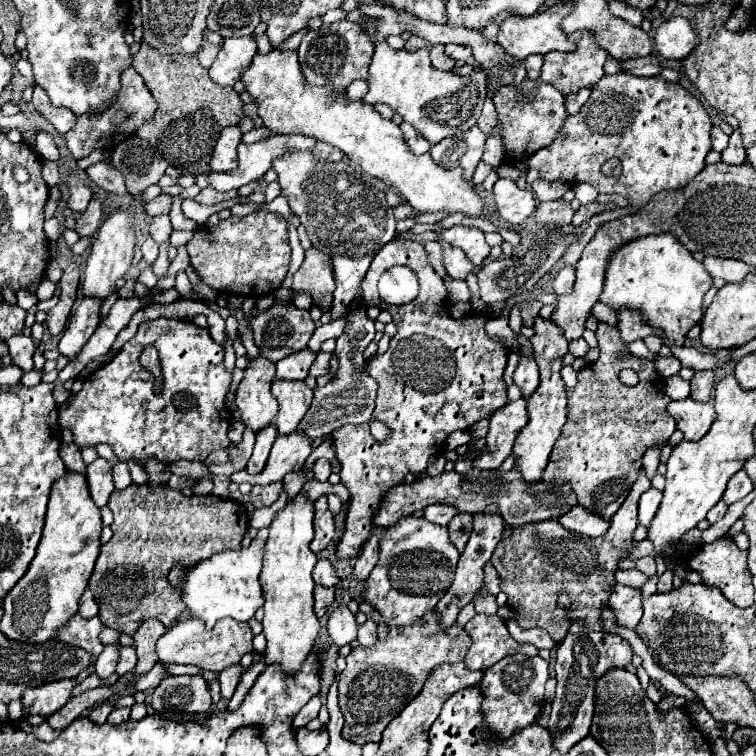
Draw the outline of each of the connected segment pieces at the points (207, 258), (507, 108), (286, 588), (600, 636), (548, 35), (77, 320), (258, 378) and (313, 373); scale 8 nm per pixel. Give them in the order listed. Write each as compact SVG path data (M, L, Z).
M255 211L245 217L229 217L215 229L201 229L187 243L191 265L205 285L217 293L233 293L259 299L275 293L289 269L291 247L287 241L287 219L277 213Z
M523 79L521 85L503 85L493 97L497 119L501 127L501 139L505 147L503 165L515 165L517 161L529 159L535 151L549 147L557 133L561 131L567 111L565 111L565 97L551 85L543 83L541 79Z
M301 491L293 499L287 499L287 505L271 521L261 571L261 587L265 597L263 635L267 637L265 657L267 663L279 663L287 673L293 673L295 669L301 667L319 631L319 619L313 611L315 583L311 579L317 555L309 549L311 539L313 539L313 501Z
M571 623L569 633L563 643L557 647L557 661L555 661L555 679L557 679L557 693L553 699L553 711L547 723L547 729L553 737L553 747L565 755L575 743L589 735L591 717L593 717L593 693L595 693L595 679L613 667L627 667L631 663L631 645L627 639L611 633L599 633L591 629L583 629L579 623Z
M563 1L563 3L557 3L557 5L549 7L543 13L535 13L531 17L509 15L499 27L497 43L505 49L505 53L509 53L517 59L525 59L527 55L533 54L545 55L550 51L573 52L575 51L575 43L567 41L567 35L563 35L563 31L559 31L559 19L563 19L563 15L567 15L567 11L571 11L571 3Z
M83 297L83 301L75 307L71 321L59 341L59 353L73 359L77 351L87 343L97 325L101 323L101 301L95 297Z
M257 357L243 371L243 381L237 389L237 409L241 421L255 433L271 425L277 415L277 401L271 395L271 384L275 379L275 363Z
M317 353L317 359L315 359L315 363L313 363L313 367L311 367L311 371L309 371L309 377L321 377L321 375L329 375L329 369L331 369L331 365L329 365L329 361L331 361L331 353Z

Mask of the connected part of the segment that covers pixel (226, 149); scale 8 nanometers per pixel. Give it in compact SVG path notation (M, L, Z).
M237 125L225 127L215 145L211 157L213 171L233 171L237 167L237 145L241 143L241 131Z

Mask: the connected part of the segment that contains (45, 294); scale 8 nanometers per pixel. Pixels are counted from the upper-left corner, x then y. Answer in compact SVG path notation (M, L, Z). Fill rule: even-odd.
M44 278L40 282L35 294L39 301L45 301L51 299L54 296L55 290L56 283L48 278Z

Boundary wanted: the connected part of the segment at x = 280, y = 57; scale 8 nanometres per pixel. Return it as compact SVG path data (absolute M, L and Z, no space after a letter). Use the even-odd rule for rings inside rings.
M273 49L265 55L255 53L249 69L241 75L241 81L255 99L257 113L267 129L273 133L303 133L339 147L365 173L381 179L389 189L397 191L413 209L421 213L447 209L449 213L459 211L471 217L489 215L483 197L461 177L459 167L443 169L433 163L429 153L415 155L403 141L399 125L391 119L383 119L371 105L349 101L345 91L335 95L331 85L307 85L297 61L297 51Z

